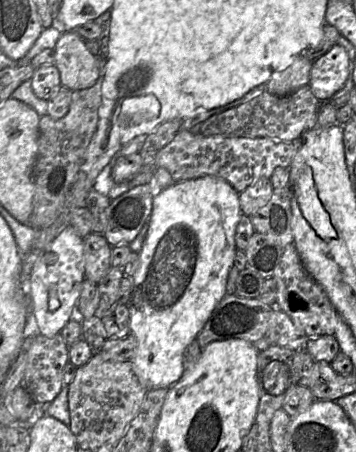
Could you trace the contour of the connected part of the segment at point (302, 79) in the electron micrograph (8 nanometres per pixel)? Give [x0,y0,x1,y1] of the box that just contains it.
[264,55,313,96]

